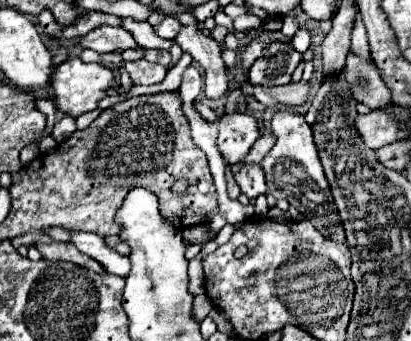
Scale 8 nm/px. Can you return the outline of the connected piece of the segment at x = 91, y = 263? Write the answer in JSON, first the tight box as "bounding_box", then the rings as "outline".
{"bounding_box":[38,242,106,276],"outline":[[[54,242],[54,244],[44,244],[44,246],[38,246],[42,258],[48,258],[48,260],[66,260],[66,262],[72,262],[72,264],[78,264],[78,266],[84,266],[100,276],[106,274],[106,270],[102,268],[102,264],[96,264],[96,260],[92,260],[90,256],[84,256],[82,252],[78,252],[72,244],[68,242]]]}

